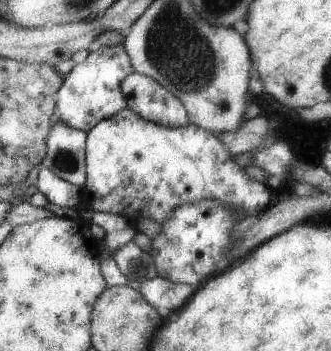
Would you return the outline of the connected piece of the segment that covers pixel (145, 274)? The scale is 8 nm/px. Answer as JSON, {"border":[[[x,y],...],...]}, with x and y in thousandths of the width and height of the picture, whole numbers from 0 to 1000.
{"border":[[[402,687],[350,709],[350,721],[338,732],[356,755],[356,766],[369,772],[372,783],[381,783],[381,795],[390,801],[429,809],[435,801],[477,786],[471,755],[465,755],[453,724],[429,715]]]}

